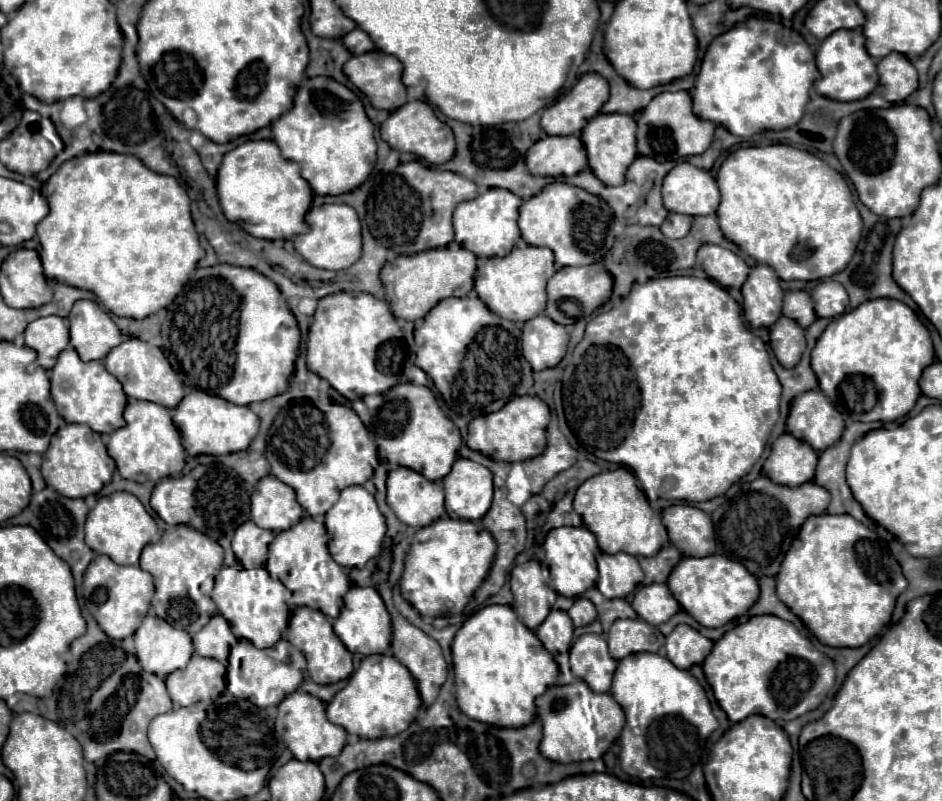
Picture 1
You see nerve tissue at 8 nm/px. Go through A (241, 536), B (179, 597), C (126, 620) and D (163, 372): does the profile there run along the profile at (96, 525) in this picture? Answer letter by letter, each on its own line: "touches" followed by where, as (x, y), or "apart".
A: apart
B: touches (147, 545)
C: touches (114, 561)
D: apart

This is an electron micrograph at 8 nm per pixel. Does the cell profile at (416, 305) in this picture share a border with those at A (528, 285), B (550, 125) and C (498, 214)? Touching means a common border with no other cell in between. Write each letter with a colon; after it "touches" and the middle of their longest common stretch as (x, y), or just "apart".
A: touches (473, 276)
B: apart
C: touches (467, 249)

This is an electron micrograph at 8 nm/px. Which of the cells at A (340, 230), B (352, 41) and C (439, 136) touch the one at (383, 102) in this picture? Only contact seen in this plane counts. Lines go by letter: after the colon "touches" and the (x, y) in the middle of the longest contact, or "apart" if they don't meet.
A: apart
B: touches (364, 53)
C: touches (398, 107)

